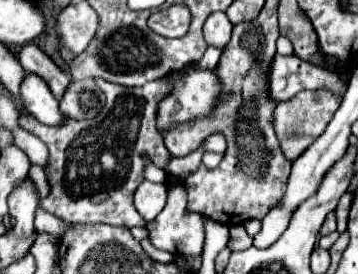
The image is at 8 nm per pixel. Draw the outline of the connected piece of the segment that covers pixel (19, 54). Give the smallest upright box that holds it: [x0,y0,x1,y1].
[16,44,70,100]

